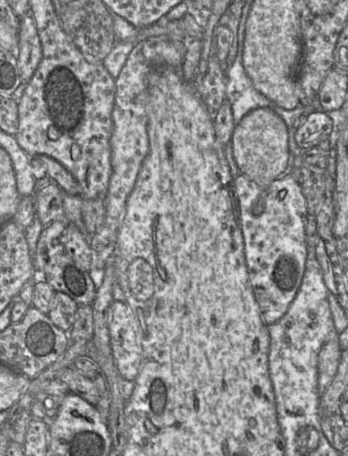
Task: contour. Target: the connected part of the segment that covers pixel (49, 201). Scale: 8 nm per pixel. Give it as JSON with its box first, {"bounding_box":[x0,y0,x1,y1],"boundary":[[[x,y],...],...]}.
{"bounding_box":[33,182,66,226],"boundary":[[[55,182],[33,194],[34,209],[43,226],[54,221],[66,221],[63,207],[63,192]]]}

